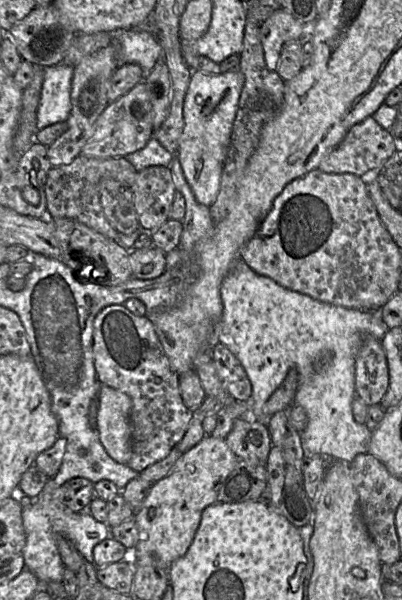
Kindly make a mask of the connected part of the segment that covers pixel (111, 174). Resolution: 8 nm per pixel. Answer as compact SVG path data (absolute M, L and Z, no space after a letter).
M78 156L68 165L53 167L45 184L47 218L50 220L75 219L115 242L119 242L119 232L110 224L101 205L100 184L105 179L113 179L131 188L137 174L138 172L126 157L98 159Z

